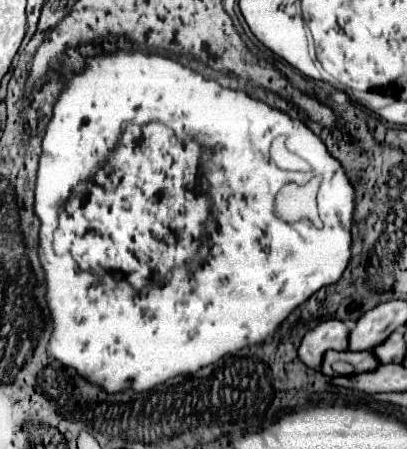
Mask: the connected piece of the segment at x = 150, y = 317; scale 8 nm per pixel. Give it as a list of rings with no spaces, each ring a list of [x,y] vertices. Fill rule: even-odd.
[[[117,51],[117,53],[103,55],[103,57],[97,57],[97,59],[87,61],[85,69],[83,69],[79,75],[75,75],[75,77],[67,83],[67,87],[63,89],[63,95],[59,97],[59,101],[57,101],[57,105],[55,105],[55,109],[53,109],[53,117],[51,117],[51,121],[49,121],[49,125],[47,125],[47,133],[45,133],[45,137],[43,137],[43,153],[41,153],[41,159],[39,159],[39,173],[37,173],[37,189],[35,189],[35,195],[63,195],[63,209],[65,209],[65,215],[63,215],[63,209],[61,209],[61,215],[59,215],[59,219],[63,221],[63,223],[61,223],[63,227],[59,225],[59,235],[65,231],[65,235],[61,235],[61,237],[63,237],[63,251],[59,251],[59,255],[55,255],[55,253],[53,253],[53,247],[51,247],[49,253],[47,253],[47,251],[41,253],[41,261],[43,261],[43,269],[45,269],[45,283],[47,283],[47,305],[49,305],[51,319],[53,319],[53,337],[51,337],[49,353],[51,353],[59,363],[63,363],[65,367],[75,367],[79,375],[87,377],[89,381],[95,381],[95,383],[103,385],[109,393],[119,391],[119,389],[127,389],[127,385],[131,385],[135,391],[145,391],[145,389],[151,389],[151,387],[155,387],[155,385],[159,385],[159,383],[167,381],[169,377],[175,377],[175,375],[181,375],[181,373],[191,373],[191,371],[195,371],[195,369],[201,369],[203,365],[211,365],[211,363],[215,363],[219,357],[223,357],[223,355],[227,355],[227,353],[235,353],[235,351],[239,351],[239,349],[243,349],[243,347],[247,347],[247,345],[263,343],[263,341],[279,327],[279,323],[281,323],[283,319],[289,317],[289,313],[291,313],[295,307],[299,307],[303,301],[307,301],[307,299],[309,299],[315,291],[319,291],[321,287],[339,281],[339,277],[343,275],[343,271],[345,271],[345,267],[347,267],[347,263],[349,263],[349,257],[351,257],[351,251],[349,251],[349,247],[351,247],[351,215],[353,215],[353,209],[355,209],[355,191],[353,191],[349,179],[345,177],[345,171],[343,171],[343,167],[339,165],[339,161],[333,159],[333,157],[329,157],[329,153],[327,153],[327,149],[325,149],[325,143],[323,143],[313,131],[309,131],[301,121],[289,119],[285,113],[281,113],[281,111],[277,111],[277,109],[269,107],[269,105],[263,103],[263,101],[251,99],[247,93],[245,93],[245,95],[229,95],[229,93],[215,95],[215,93],[219,93],[219,85],[217,85],[215,81],[205,79],[203,75],[191,71],[189,67],[179,65],[179,63],[173,61],[173,59],[167,59],[167,57],[161,57],[161,55],[145,55],[145,53],[139,53],[139,51],[135,51],[135,53]],[[191,141],[195,141],[195,143],[201,147],[201,153],[203,153],[203,155],[201,155],[201,159],[199,159],[199,165],[197,165],[197,161],[195,161],[195,157],[199,157],[199,147],[197,147],[197,145],[191,145]],[[315,176],[321,177],[319,201],[317,201],[317,205],[319,205],[319,217],[321,217],[321,221],[323,221],[323,229],[315,229],[315,225],[309,225],[307,219],[303,219],[303,221],[299,221],[299,223],[293,223],[293,225],[275,219],[275,217],[273,217],[273,199],[275,199],[277,191],[279,191],[283,185],[290,183],[304,186]],[[79,185],[87,185],[85,197],[81,199],[81,203],[79,203],[79,199],[75,199],[75,195],[71,197],[73,189],[77,189]],[[209,215],[215,217],[215,221],[217,221],[217,231],[211,231],[211,233],[209,233],[209,243],[211,243],[211,245],[209,245],[209,257],[207,257],[207,261],[203,263],[203,267],[199,267],[199,271],[197,271],[197,275],[195,275],[195,273],[189,273],[185,267],[189,265],[191,243],[193,243],[193,247],[197,245],[197,239],[201,237],[201,233],[203,233],[203,229],[205,229],[205,221],[207,221]],[[159,275],[165,275],[165,277],[161,279],[161,283],[151,281],[153,277],[159,277]]]

